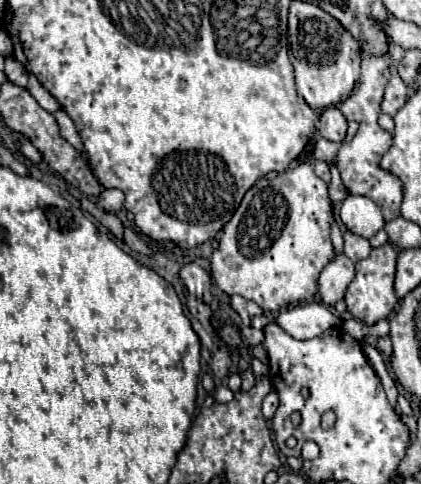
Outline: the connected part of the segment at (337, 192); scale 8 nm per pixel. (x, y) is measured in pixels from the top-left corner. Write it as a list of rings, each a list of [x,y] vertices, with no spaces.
[[[330,166],[330,172],[332,172],[332,180],[330,180],[330,200],[332,200],[334,206],[340,206],[344,202],[344,198],[348,196],[348,190],[342,184],[342,178],[340,178],[338,168],[336,166]]]

